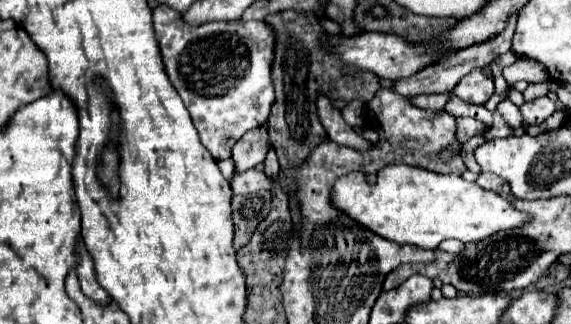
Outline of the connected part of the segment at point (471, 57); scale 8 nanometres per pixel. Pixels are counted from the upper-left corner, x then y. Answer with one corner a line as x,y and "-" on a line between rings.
512,17
512,21
508,23
508,27
504,29
504,33
500,33
496,39
492,39
488,43
472,45
472,49
456,51
452,57
446,57
444,61
438,61
436,65
430,65
430,67
418,71
416,75
412,75
408,79
396,81
394,91
400,93
400,95
406,95
406,97
414,97
414,95
422,95
422,93
448,93
448,91
452,91
458,85
458,81
464,75
468,75
472,69
490,65
498,55
502,55
502,53
506,53
510,49
510,41
512,41
512,35
514,35
514,25
516,25
516,17

